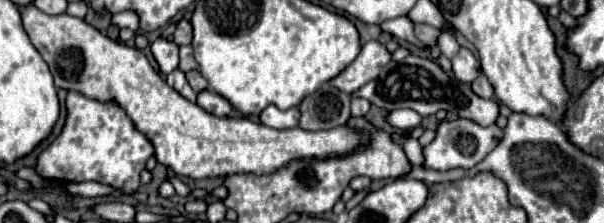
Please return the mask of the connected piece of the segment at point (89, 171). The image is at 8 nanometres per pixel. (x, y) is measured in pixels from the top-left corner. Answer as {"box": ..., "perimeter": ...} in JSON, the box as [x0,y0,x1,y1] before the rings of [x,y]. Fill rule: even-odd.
{"box":[36,90,154,192],"perimeter":[[[70,90],[66,96],[68,118],[62,134],[38,156],[36,172],[50,180],[86,182],[96,180],[110,184],[122,192],[132,192],[140,186],[140,172],[146,160],[154,154],[152,142],[134,128],[130,116],[116,102],[100,102]]]}

